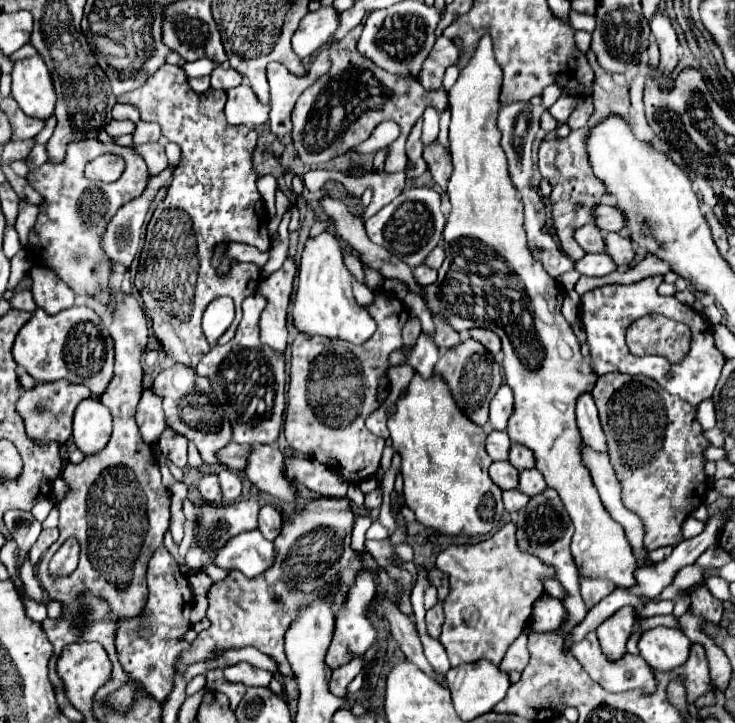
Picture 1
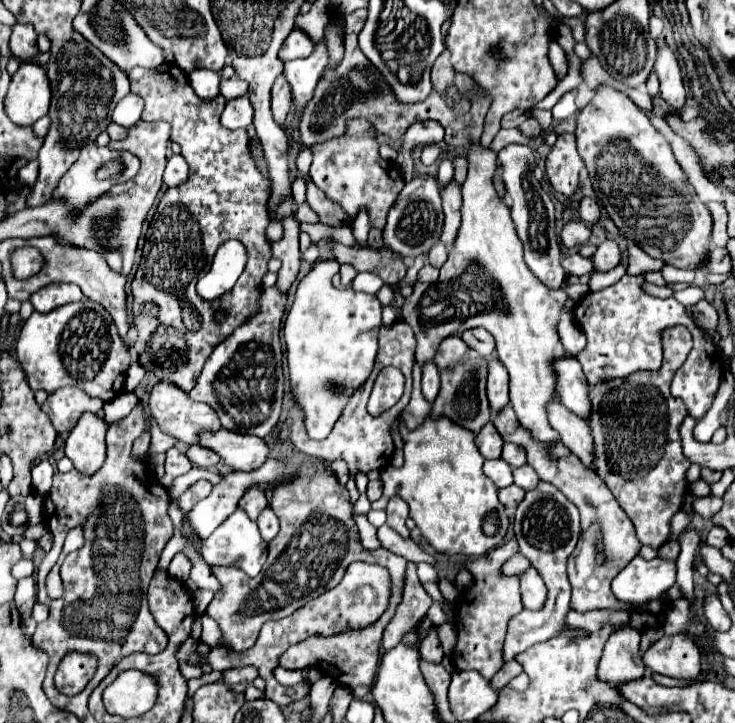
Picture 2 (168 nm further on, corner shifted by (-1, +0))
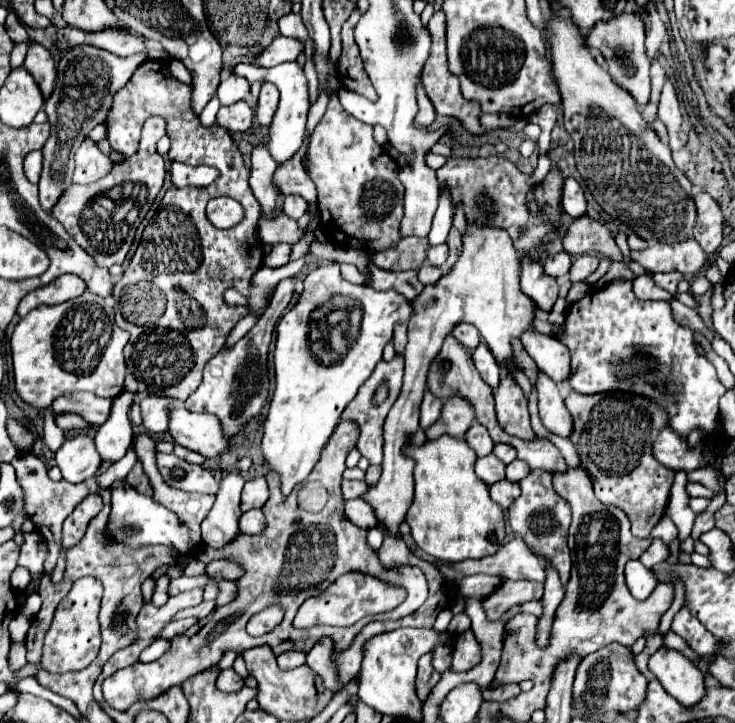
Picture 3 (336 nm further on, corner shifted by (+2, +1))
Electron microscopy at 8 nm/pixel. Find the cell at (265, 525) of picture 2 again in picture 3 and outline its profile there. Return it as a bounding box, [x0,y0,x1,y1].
[238,510,266,534]

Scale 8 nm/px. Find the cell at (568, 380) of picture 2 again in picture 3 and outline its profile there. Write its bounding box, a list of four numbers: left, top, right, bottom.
[520,330,570,382]

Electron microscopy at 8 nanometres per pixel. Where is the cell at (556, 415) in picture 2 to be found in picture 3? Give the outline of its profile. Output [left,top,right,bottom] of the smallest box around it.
[536,372,572,438]

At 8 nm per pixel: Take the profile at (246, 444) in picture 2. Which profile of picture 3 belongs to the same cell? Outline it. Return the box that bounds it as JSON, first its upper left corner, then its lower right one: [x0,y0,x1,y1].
[168,400,228,458]

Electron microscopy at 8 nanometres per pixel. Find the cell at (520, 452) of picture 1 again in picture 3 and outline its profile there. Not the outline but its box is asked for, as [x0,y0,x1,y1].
[492,444,516,464]

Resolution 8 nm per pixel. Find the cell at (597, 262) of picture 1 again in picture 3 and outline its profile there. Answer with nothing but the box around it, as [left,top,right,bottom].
[544,252,572,278]

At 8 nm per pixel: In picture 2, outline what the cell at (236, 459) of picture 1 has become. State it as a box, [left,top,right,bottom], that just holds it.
[187,445,221,469]

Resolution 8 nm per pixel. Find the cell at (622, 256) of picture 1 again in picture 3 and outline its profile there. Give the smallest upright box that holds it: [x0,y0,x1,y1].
[568,254,600,284]

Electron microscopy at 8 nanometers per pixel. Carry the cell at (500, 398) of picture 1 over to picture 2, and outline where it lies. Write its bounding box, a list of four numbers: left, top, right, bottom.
[487,361,509,415]

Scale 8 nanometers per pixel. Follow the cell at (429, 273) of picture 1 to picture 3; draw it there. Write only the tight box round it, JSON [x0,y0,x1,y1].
[418,264,442,284]

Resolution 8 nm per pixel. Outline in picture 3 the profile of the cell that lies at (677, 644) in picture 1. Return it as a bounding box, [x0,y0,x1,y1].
[648,648,704,706]

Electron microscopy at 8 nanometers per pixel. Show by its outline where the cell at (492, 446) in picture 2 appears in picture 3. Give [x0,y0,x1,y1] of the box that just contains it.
[466,422,494,456]

